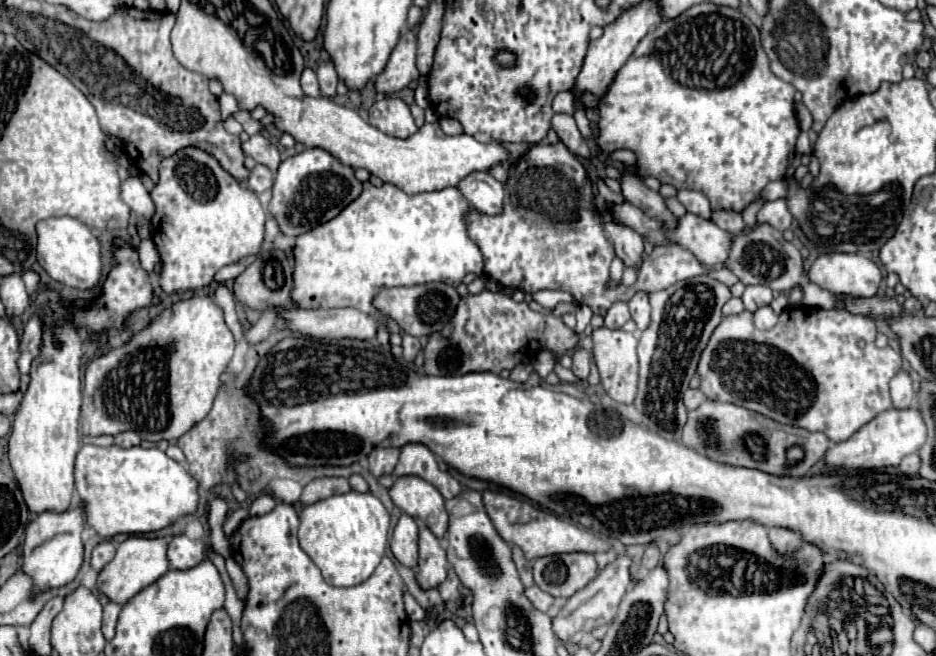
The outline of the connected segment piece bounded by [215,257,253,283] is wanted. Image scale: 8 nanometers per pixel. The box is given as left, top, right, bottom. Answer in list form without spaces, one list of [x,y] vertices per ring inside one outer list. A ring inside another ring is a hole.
[[[253,257],[251,259],[243,259],[243,263],[235,263],[235,265],[231,265],[231,267],[223,267],[217,275],[215,275],[215,281],[219,281],[219,283],[225,283],[225,281],[231,281],[231,279],[235,279],[249,263],[253,261]]]

